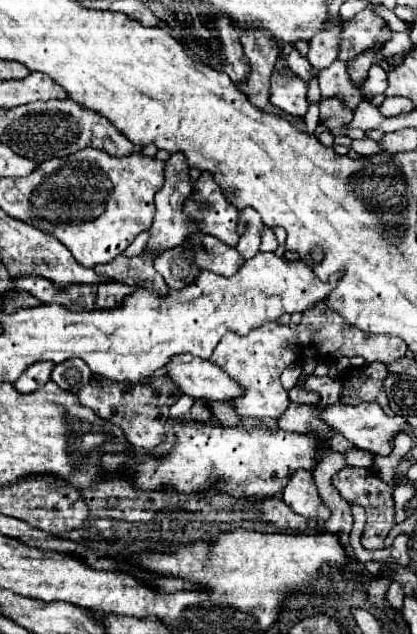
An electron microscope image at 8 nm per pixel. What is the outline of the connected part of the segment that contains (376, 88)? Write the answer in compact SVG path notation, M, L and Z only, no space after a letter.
M380 62L372 64L372 68L368 70L368 78L362 82L362 94L366 98L374 98L376 94L384 94L386 90L386 72L380 66Z

